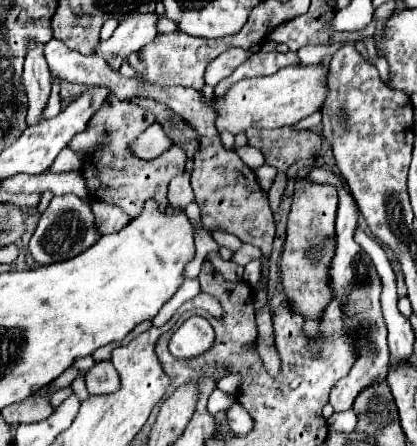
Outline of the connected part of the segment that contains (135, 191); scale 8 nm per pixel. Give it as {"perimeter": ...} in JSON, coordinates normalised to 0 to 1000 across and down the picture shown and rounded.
{"perimeter":[[[266,211],[247,229],[247,238],[223,256],[199,300],[185,300],[165,318],[165,332],[189,345],[199,345],[199,332],[233,332],[213,345],[199,345],[199,372],[194,372],[194,395],[204,399],[209,430],[213,430],[213,444],[209,444],[213,457],[228,448],[247,448],[247,453],[285,462],[314,489],[324,489],[324,480],[333,480],[353,444],[400,453],[405,408],[444,381],[444,359],[448,359],[444,341],[434,332],[410,332],[381,354],[343,359],[343,354],[329,354],[309,332],[314,318],[367,274],[372,274],[372,260],[357,247],[329,238],[324,229],[281,224]]]}

